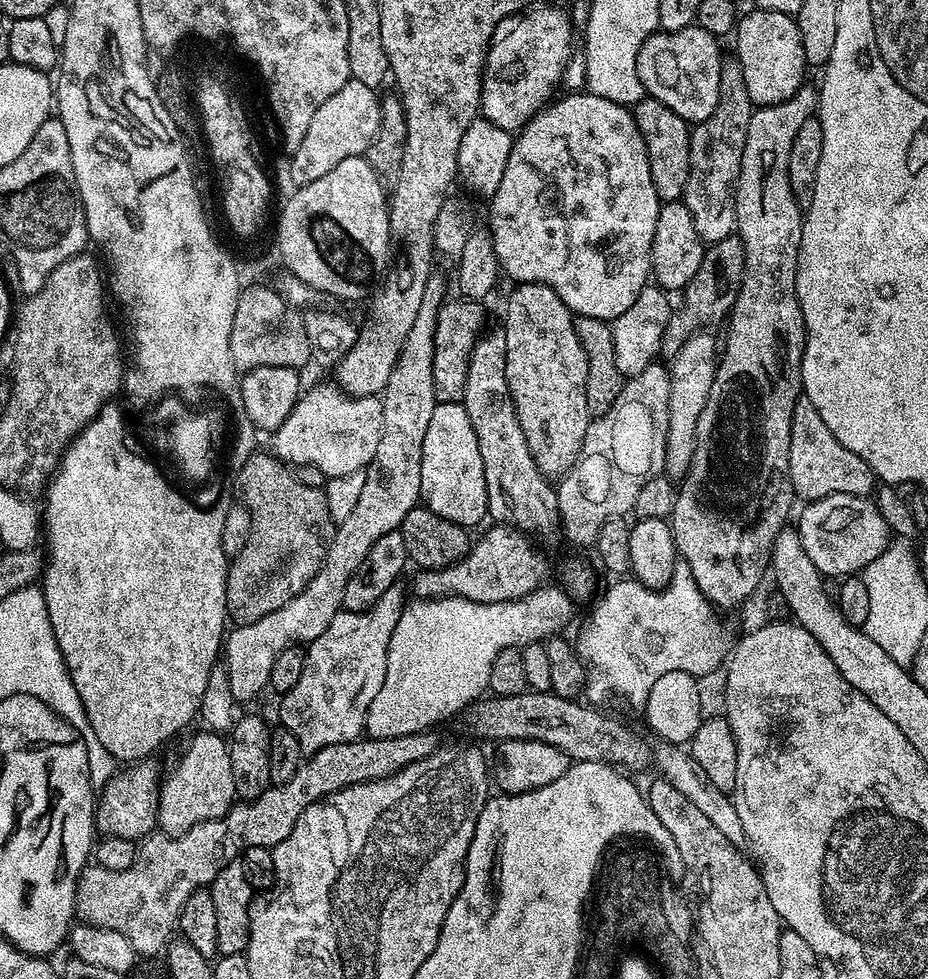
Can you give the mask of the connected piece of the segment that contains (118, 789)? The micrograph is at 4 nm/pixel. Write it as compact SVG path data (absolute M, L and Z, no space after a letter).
M145 758L121 767L116 775L110 778L110 782L106 782L106 786L99 789L96 802L95 831L100 836L117 836L118 838L126 838L127 840L139 842L144 837L153 835L154 829L157 827L156 811L158 810L160 781L162 779L162 768L160 772L159 766L154 761L155 759Z

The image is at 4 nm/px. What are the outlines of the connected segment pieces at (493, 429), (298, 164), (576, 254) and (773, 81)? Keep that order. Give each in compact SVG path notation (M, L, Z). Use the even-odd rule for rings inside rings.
M485 331L476 341L470 354L462 403L466 414L470 414L470 426L474 426L474 435L478 438L478 454L482 454L488 516L525 534L559 529L560 511L553 481L538 470L530 446L526 446L526 434L522 434L522 426L518 426L518 414L506 382L506 338L503 331Z
M351 78L346 86L342 86L342 90L338 90L338 94L333 94L327 102L322 102L322 106L314 114L314 119L310 121L298 150L290 154L289 160L292 161L288 164L288 176L293 180L293 185L318 182L318 178L322 178L322 174L330 174L330 170L334 170L338 162L364 156L370 146L370 138L374 138L378 130L380 102L377 89L366 86L366 82Z
M564 94L561 100L553 99L551 103L540 109L523 128L520 129L518 135L513 139L512 149L510 150L509 161L506 162L506 168L502 173L502 182L498 185L498 190L490 196L492 205L488 208L488 224L487 231L492 234L494 242L494 254L498 254L498 262L500 263L501 273L505 277L509 276L512 282L521 284L545 284L550 286L550 290L554 290L554 294L558 294L558 298L572 311L576 316L589 316L590 318L602 318L606 321L617 320L622 314L626 314L626 310L630 310L634 298L638 298L638 294L642 289L649 287L650 273L652 270L652 247L654 246L654 226L658 226L658 214L662 201L658 198L658 194L654 190L654 178L650 178L650 162L646 154L646 142L642 142L642 134L636 125L635 115L625 105L618 102L606 101L605 98L592 96L589 94Z
M753 7L751 11L745 16L743 13L735 26L734 56L742 66L742 78L746 82L746 90L753 105L777 104L790 98L805 83L806 65L802 50L802 34L798 34L798 26L793 17L757 7Z

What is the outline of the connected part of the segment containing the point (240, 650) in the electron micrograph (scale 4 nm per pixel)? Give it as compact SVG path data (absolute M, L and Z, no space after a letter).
M434 274L426 282L422 306L418 306L418 318L414 318L414 326L404 339L396 368L382 393L382 438L364 472L366 486L362 486L362 494L350 518L336 525L336 533L332 535L322 566L314 578L306 582L304 589L286 602L286 606L278 606L278 610L266 614L266 618L258 618L258 622L237 624L227 633L222 645L222 667L226 670L230 694L237 702L252 700L268 688L274 658L278 658L282 650L307 646L322 634L322 630L326 630L326 626L330 626L330 618L337 616L344 607L342 594L346 582L350 582L350 574L358 570L362 558L370 554L370 546L374 546L382 534L397 531L402 518L421 503L422 442L426 442L426 429L430 427L430 417L438 403L434 382L436 319L445 299L444 280L440 274Z

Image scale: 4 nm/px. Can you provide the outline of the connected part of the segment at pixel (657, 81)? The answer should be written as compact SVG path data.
M697 26L683 28L677 32L665 32L663 30L653 32L642 42L637 58L638 78L641 79L645 93L651 99L669 106L670 110L673 110L689 124L705 121L717 108L720 97L720 62L722 59L720 44L721 41L717 37Z

